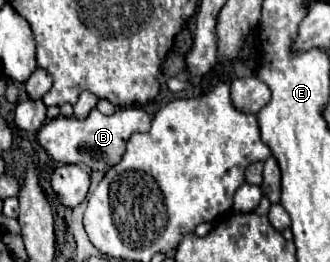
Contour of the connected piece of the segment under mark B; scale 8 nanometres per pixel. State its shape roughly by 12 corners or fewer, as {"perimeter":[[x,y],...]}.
{"perimeter":[[142,108],[44,122],[38,142],[56,162],[106,170],[130,136]]}

